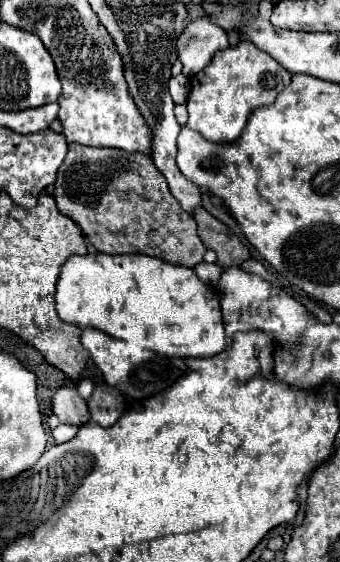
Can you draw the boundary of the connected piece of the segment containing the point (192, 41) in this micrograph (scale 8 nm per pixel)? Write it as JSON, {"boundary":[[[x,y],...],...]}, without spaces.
{"boundary":[[[209,18],[191,22],[177,40],[177,56],[183,64],[183,76],[193,76],[209,66],[215,52],[229,48],[227,34]]]}

